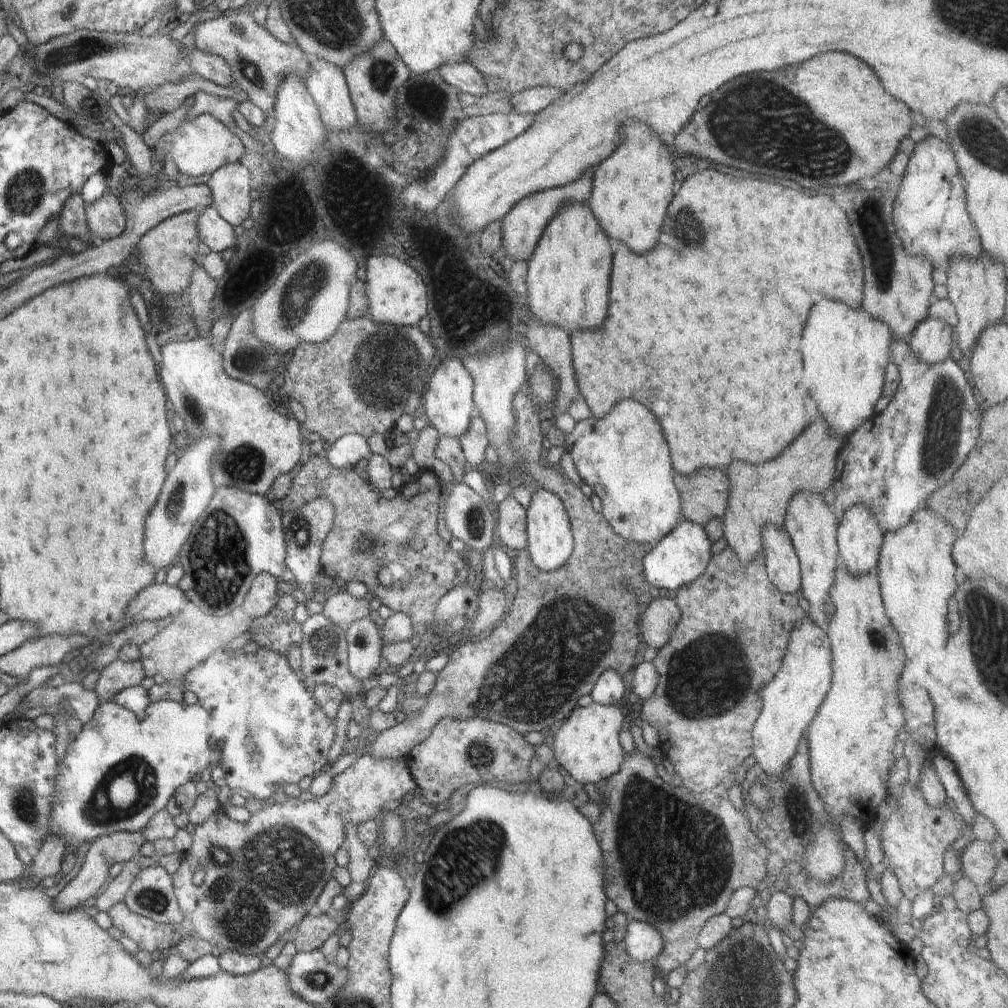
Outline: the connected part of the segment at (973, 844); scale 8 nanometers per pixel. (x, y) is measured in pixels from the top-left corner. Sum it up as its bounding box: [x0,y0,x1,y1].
[959,838,998,889]

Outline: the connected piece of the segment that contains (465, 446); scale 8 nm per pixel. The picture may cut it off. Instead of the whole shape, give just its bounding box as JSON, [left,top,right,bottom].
[459,415,489,469]

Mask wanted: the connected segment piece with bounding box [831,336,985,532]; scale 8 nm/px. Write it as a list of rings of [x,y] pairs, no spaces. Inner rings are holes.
[[[904,336],[904,338],[892,338],[890,343],[890,356],[889,360],[896,364],[896,368],[899,370],[899,385],[896,394],[890,400],[890,404],[886,407],[884,412],[880,414],[873,414],[869,420],[868,425],[863,427],[858,427],[853,431],[847,438],[846,444],[838,450],[837,458],[837,474],[834,475],[834,482],[832,489],[837,493],[837,503],[831,506],[833,512],[846,512],[847,508],[850,508],[854,504],[866,504],[872,514],[876,516],[878,524],[880,524],[881,529],[885,532],[888,530],[896,530],[897,528],[902,528],[906,524],[910,524],[914,512],[920,508],[924,508],[930,500],[930,494],[946,484],[950,484],[950,480],[954,480],[954,474],[958,472],[958,468],[962,468],[964,460],[968,458],[972,448],[978,444],[978,438],[980,438],[982,415],[985,407],[979,400],[979,395],[976,393],[976,389],[970,386],[968,380],[965,377],[964,371],[957,364],[956,358],[953,356],[946,356],[940,364],[926,364],[922,360],[918,360],[918,356],[914,356],[910,350],[909,337]]]

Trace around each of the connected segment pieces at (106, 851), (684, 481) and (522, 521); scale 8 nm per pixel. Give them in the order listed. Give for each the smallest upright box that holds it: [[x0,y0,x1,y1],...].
[[53,832,145,910],[673,468,730,527],[495,495,528,551]]

